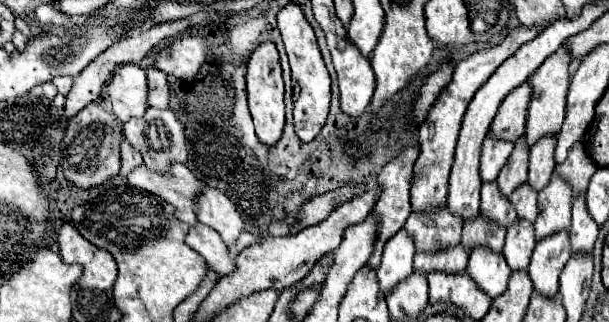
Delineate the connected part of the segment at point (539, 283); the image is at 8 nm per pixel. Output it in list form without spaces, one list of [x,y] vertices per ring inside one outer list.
[[[561,230],[547,238],[541,238],[533,250],[527,268],[535,290],[545,296],[555,296],[559,290],[559,274],[569,258],[571,258],[569,232]]]

